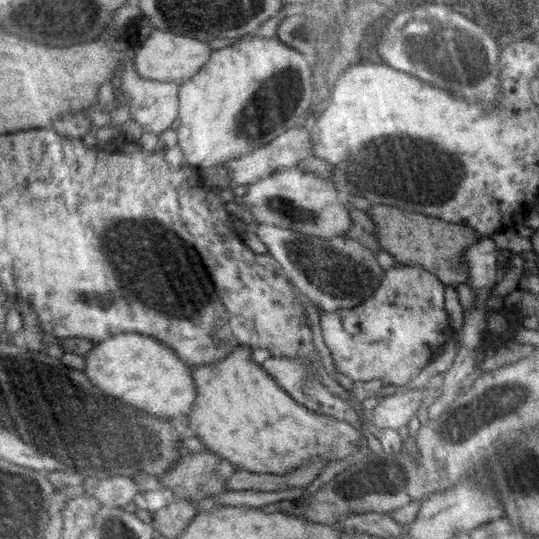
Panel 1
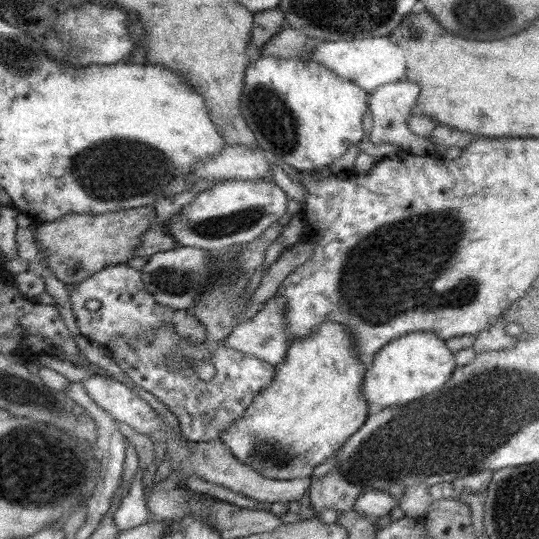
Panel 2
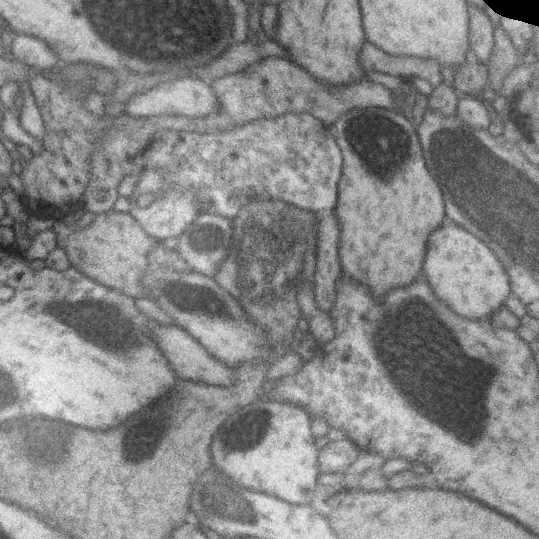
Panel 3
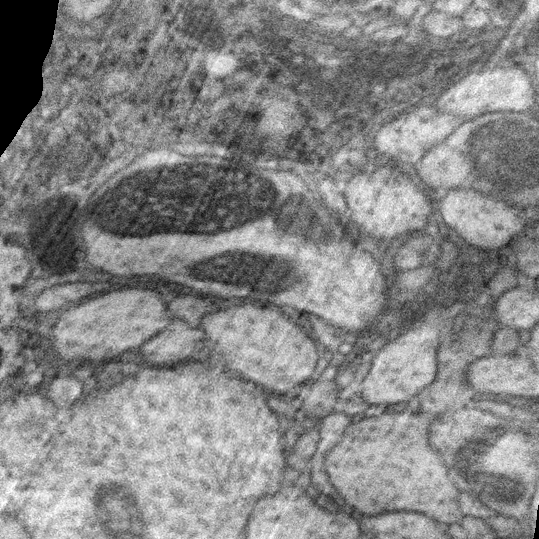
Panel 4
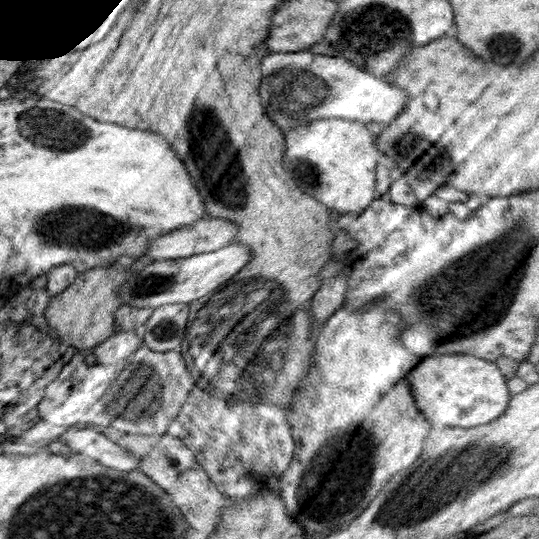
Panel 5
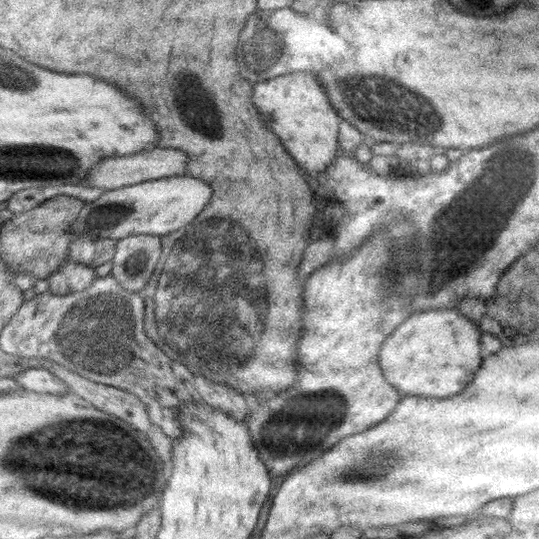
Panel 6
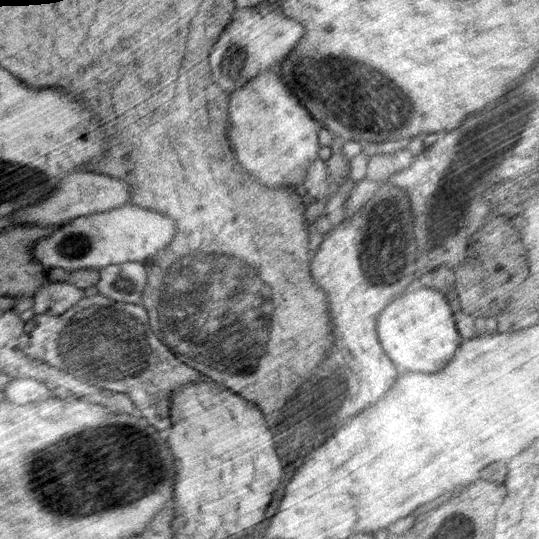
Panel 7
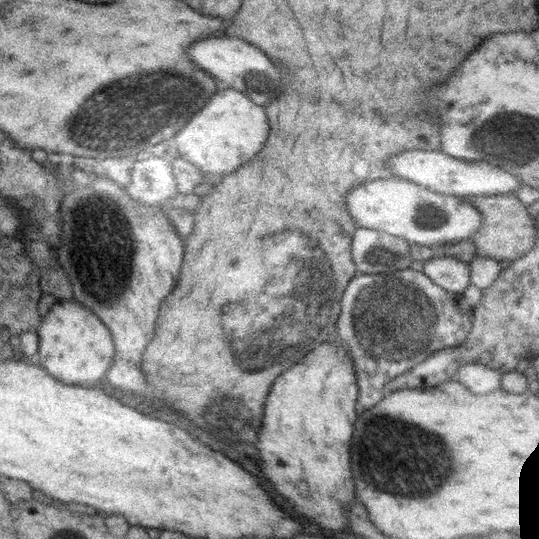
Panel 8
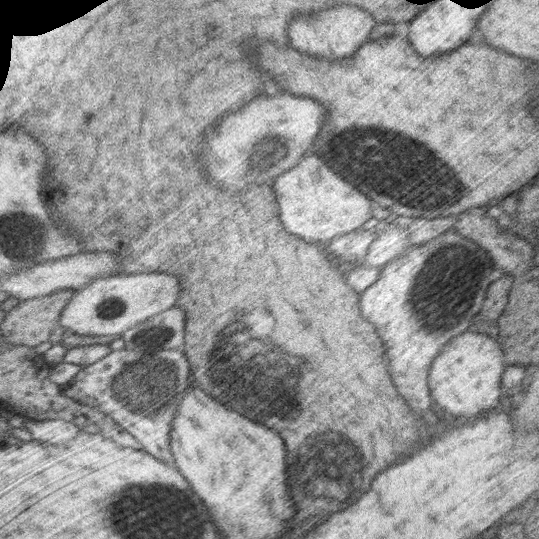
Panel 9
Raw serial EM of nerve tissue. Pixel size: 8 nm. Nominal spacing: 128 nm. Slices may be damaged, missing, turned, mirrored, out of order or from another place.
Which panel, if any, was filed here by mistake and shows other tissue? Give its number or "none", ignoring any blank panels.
4

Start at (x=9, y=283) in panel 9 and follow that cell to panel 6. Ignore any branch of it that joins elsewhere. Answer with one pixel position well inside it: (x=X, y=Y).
(x=116, y=173)

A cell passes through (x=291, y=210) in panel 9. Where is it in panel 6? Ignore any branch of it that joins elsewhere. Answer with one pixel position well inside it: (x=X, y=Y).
(x=294, y=106)

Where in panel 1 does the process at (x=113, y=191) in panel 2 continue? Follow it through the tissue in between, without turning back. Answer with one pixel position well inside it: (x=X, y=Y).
(x=393, y=138)

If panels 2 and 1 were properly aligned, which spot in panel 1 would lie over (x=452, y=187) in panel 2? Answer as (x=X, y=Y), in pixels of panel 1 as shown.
(x=91, y=186)

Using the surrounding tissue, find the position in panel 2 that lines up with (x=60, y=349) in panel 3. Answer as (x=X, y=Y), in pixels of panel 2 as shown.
(x=79, y=127)

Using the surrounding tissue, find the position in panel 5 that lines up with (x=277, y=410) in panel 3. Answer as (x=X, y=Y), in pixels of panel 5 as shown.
(x=328, y=199)

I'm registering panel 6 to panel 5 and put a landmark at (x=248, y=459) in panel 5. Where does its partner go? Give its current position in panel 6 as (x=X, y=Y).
(x=204, y=411)

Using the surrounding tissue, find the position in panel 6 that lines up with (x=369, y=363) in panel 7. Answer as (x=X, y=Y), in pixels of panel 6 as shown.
(x=374, y=386)

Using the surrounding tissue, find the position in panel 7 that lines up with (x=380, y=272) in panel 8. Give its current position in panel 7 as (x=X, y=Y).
(x=117, y=301)

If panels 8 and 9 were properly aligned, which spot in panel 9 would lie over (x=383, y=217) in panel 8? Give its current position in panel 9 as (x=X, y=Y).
(x=163, y=298)

